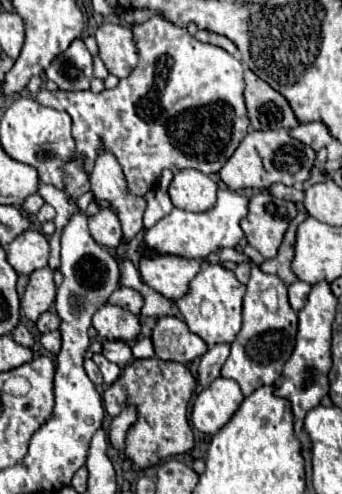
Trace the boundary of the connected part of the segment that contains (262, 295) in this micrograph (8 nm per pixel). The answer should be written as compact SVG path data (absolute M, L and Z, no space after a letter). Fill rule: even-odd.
M225 248L209 254L203 262L209 264L231 261L236 264L248 262L253 271L247 283L247 293L243 297L243 327L237 333L237 339L231 343L231 355L221 369L221 377L235 379L241 387L241 393L247 397L257 387L273 385L281 375L285 361L293 353L295 335L297 335L297 313L291 309L287 299L287 287L277 275L267 275L250 261L242 252L234 248Z

